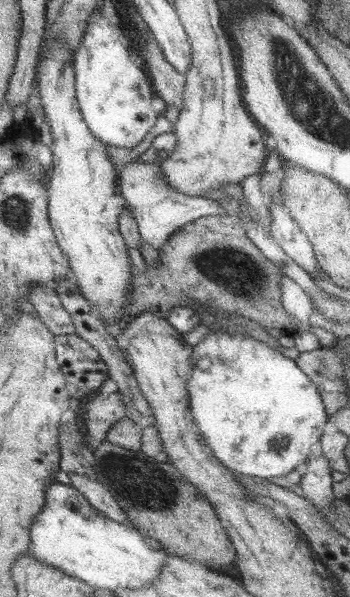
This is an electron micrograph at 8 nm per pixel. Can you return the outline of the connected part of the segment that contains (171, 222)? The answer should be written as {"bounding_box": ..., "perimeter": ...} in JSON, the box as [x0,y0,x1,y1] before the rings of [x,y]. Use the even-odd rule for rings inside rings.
{"bounding_box":[117,159,223,248],"perimeter":[[[135,159],[120,169],[117,179],[119,192],[125,198],[136,219],[141,238],[154,248],[162,246],[165,240],[177,230],[206,215],[217,215],[223,211],[221,204],[201,196],[183,195],[176,192],[163,177],[161,166],[156,163],[140,162]]]}

